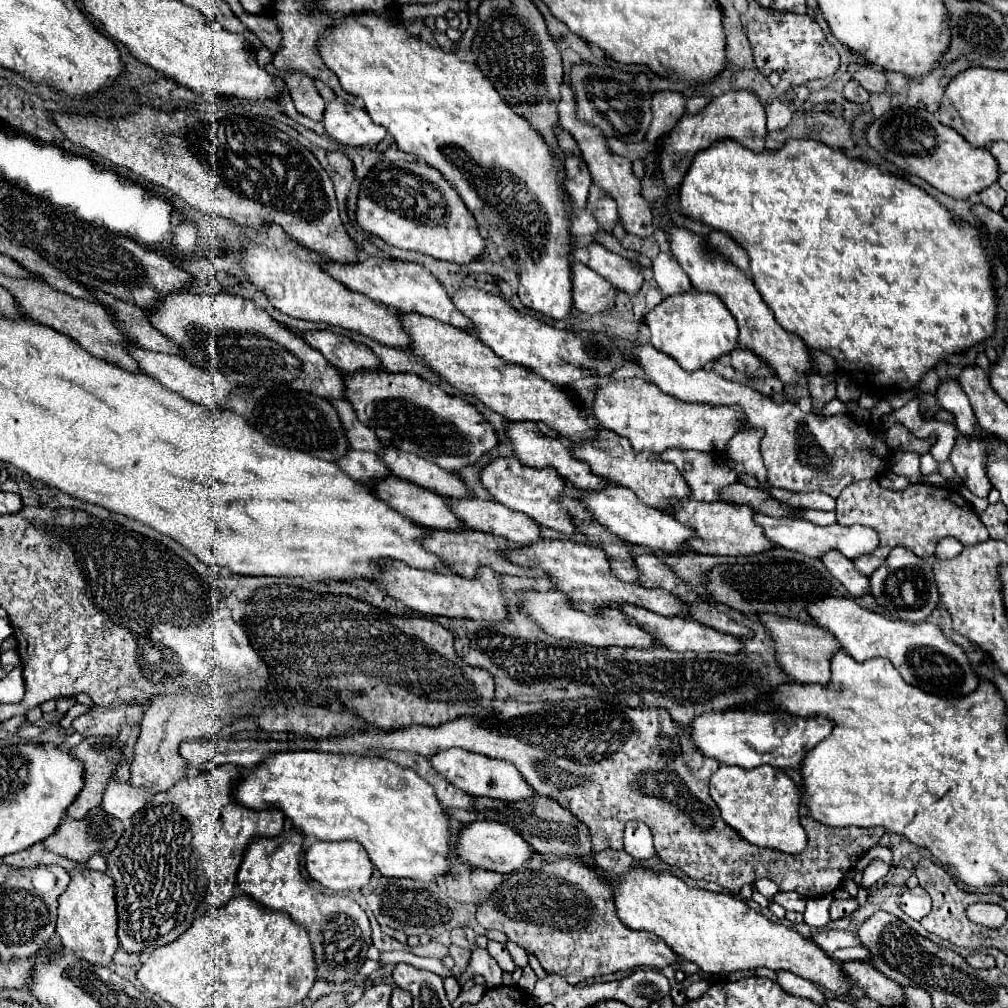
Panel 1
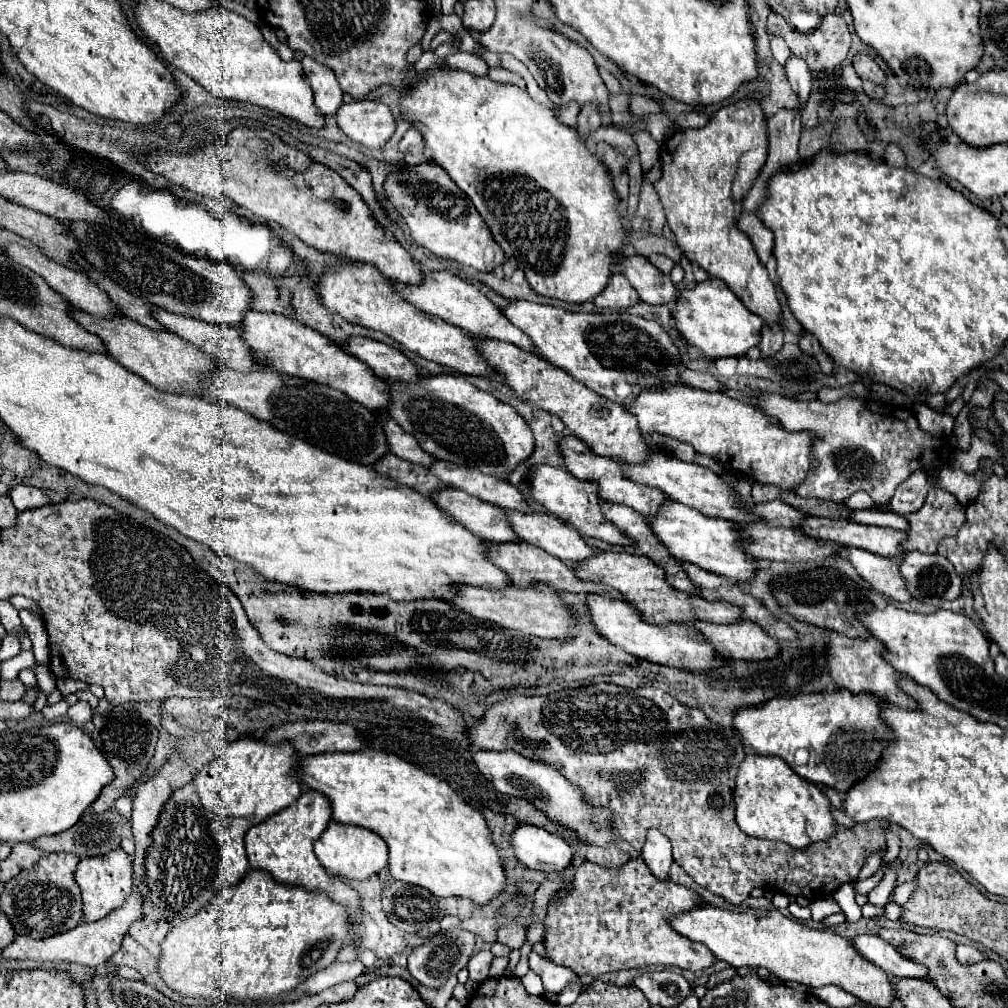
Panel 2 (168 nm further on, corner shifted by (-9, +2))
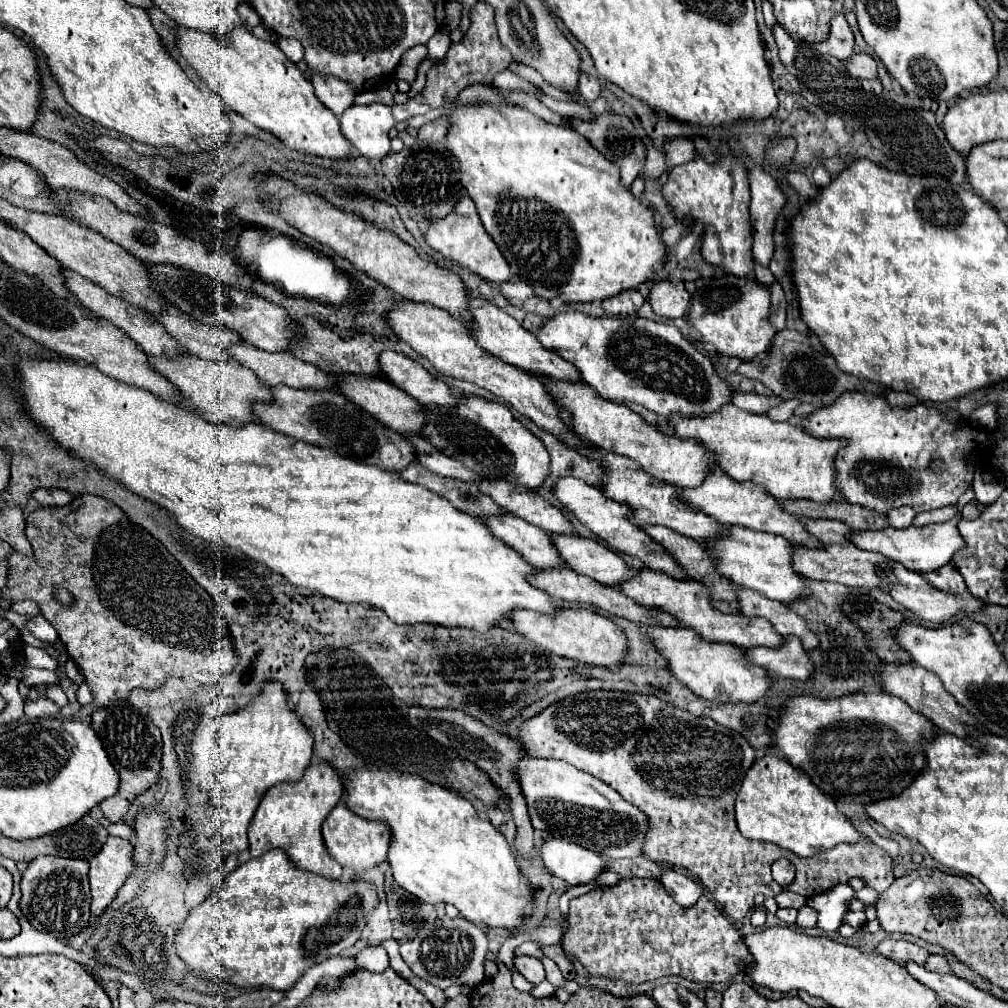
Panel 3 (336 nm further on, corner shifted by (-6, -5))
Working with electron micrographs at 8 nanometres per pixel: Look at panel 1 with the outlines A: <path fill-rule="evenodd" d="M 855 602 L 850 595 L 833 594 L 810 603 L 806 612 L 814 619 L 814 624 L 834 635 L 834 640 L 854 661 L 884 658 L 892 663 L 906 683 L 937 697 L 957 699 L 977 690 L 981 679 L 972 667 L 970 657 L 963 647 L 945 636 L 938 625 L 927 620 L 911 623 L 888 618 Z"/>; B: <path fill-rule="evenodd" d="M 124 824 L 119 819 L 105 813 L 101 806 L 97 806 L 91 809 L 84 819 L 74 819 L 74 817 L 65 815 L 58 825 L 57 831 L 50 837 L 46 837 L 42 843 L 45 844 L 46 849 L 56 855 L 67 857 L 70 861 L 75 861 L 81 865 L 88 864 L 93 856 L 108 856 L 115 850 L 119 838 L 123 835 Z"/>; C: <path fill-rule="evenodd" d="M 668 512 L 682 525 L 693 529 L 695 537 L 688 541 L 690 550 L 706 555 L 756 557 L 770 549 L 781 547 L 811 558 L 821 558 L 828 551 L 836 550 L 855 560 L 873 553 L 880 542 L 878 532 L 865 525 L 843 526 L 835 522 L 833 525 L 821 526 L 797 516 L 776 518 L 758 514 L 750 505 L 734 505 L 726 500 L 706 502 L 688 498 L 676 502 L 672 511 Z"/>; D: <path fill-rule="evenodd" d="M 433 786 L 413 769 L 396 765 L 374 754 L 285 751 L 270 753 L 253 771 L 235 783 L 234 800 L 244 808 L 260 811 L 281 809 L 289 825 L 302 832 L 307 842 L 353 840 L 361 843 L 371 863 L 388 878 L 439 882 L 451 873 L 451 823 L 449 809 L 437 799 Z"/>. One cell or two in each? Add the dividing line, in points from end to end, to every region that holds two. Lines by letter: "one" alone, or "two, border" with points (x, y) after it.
A: one
B: one
C: two, border (757, 513), (753, 519), (776, 546)
D: one

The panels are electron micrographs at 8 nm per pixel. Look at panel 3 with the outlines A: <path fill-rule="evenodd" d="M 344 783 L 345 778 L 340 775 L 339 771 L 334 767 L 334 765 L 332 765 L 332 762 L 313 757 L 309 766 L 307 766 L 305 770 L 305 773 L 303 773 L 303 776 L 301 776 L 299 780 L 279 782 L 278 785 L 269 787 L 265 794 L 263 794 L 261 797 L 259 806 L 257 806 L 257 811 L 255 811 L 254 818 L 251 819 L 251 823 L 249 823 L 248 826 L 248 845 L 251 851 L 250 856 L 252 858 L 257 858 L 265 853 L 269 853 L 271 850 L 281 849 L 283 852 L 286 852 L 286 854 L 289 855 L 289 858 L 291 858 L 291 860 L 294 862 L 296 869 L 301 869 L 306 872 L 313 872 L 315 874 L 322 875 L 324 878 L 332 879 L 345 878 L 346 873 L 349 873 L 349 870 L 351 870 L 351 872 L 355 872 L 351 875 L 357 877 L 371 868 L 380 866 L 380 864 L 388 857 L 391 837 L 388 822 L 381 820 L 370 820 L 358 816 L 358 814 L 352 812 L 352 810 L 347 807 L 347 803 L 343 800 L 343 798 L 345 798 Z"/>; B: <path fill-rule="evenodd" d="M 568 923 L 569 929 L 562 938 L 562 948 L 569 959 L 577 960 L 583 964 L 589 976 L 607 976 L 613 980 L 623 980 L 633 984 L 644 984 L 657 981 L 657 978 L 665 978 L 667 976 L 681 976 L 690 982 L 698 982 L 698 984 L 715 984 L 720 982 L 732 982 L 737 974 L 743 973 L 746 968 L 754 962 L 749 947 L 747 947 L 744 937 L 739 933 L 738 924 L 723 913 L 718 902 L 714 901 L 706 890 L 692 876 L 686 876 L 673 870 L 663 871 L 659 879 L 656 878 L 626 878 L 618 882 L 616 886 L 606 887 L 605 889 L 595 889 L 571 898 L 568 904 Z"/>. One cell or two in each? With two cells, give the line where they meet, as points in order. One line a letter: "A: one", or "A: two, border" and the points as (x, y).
A: two, border (342, 800), (328, 812), (322, 821), (321, 833), (327, 851), (346, 872)
B: two, border (659, 879), (664, 889), (681, 905), (692, 905), (705, 892)

